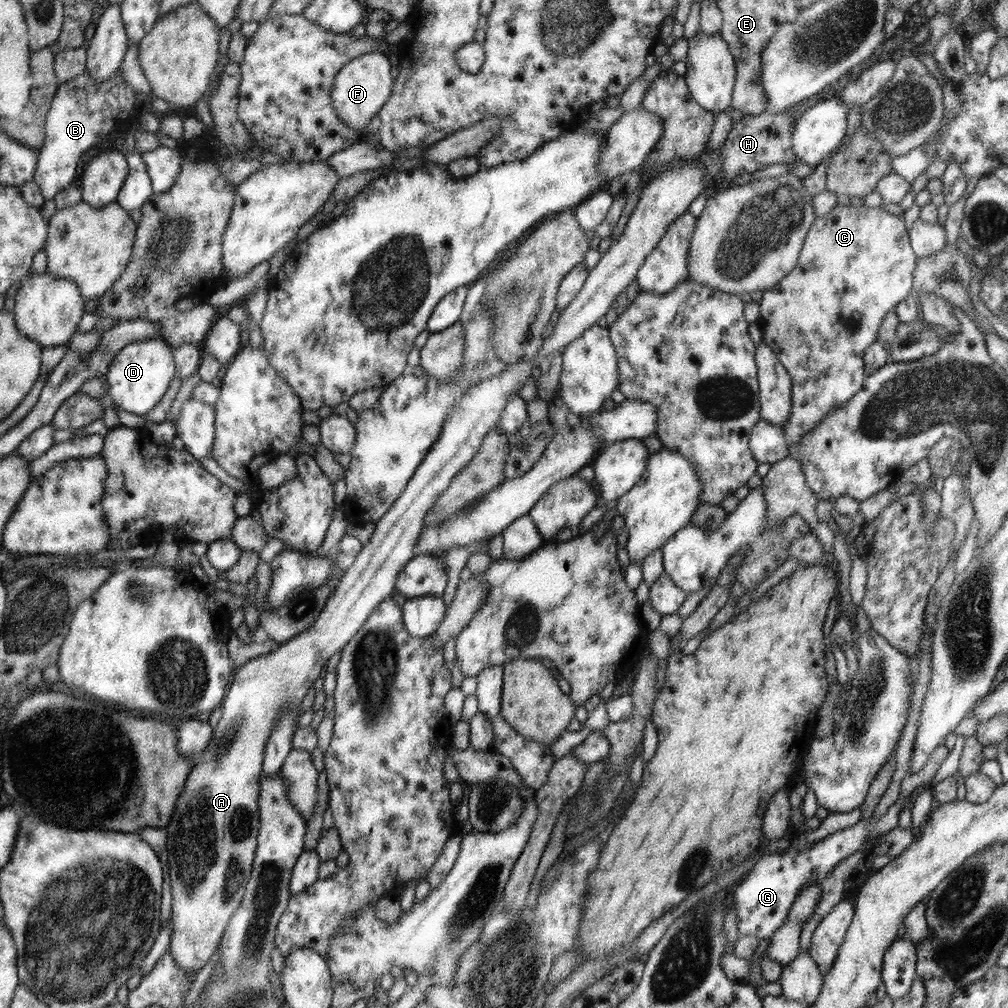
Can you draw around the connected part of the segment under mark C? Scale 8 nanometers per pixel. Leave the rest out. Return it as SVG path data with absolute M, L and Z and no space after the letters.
M852 204L849 206L836 205L826 216L818 217L812 222L812 226L803 243L804 246L800 251L798 264L780 282L777 282L772 288L763 291L762 300L759 303L760 317L758 324L761 326L763 342L773 349L782 366L784 366L787 373L792 377L790 418L788 418L788 421L782 427L786 443L789 445L790 457L796 456L800 440L802 440L802 437L806 433L810 433L818 425L818 422L826 419L829 412L832 412L837 406L848 402L848 399L852 399L863 387L868 377L864 368L863 356L865 350L870 344L878 340L877 332L884 316L894 310L899 302L902 302L902 300L911 294L913 272L918 260L911 247L905 220L902 216L894 216L894 214L885 211L884 204L878 207L866 207L865 205L856 207Z

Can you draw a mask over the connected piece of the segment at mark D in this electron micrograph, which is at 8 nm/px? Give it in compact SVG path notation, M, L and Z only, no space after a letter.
M149 338L131 342L121 348L111 360L104 374L108 392L113 402L136 415L145 415L152 410L176 377L173 349L161 338Z

